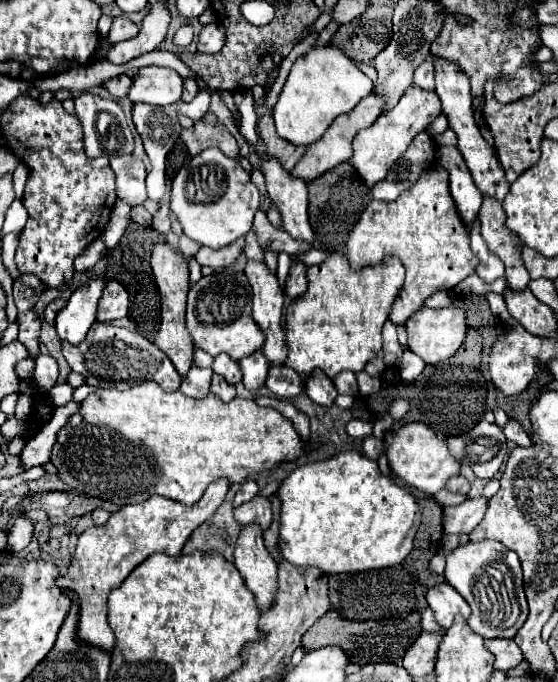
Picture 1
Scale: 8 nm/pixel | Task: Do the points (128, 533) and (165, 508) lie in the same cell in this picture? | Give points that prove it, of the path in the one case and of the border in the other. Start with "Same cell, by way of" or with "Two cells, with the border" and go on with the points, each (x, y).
Same cell, by way of (142, 534)

